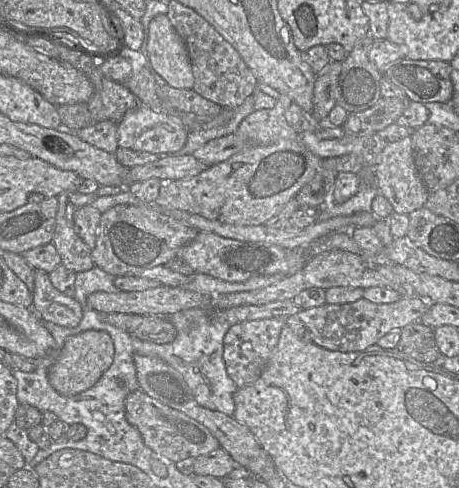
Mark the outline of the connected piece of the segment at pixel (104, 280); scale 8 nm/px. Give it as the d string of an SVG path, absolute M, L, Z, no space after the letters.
M94 266L90 270L76 273L73 297L86 308L87 297L97 291L116 293L119 289L114 284L115 276Z

